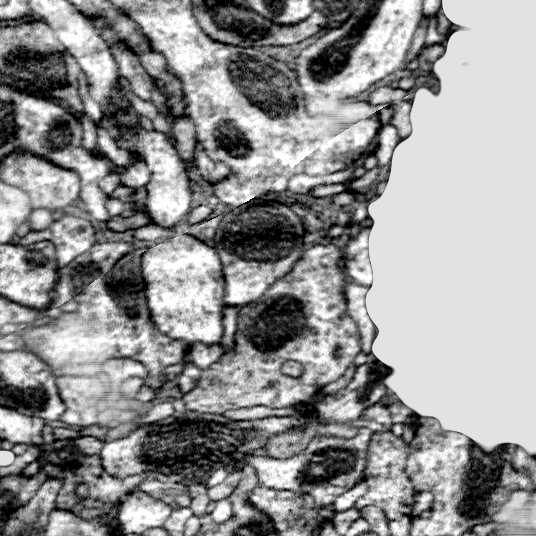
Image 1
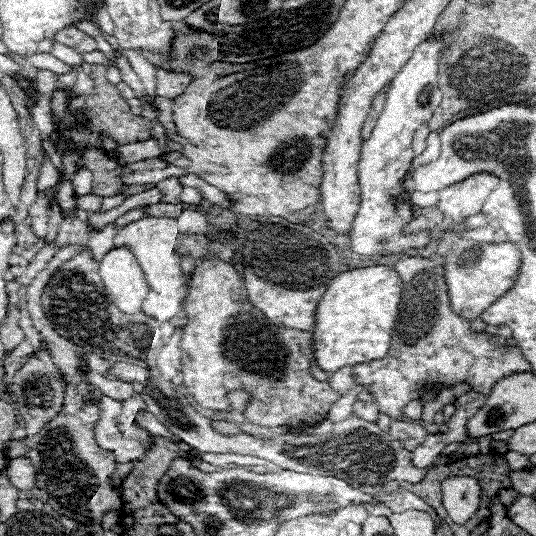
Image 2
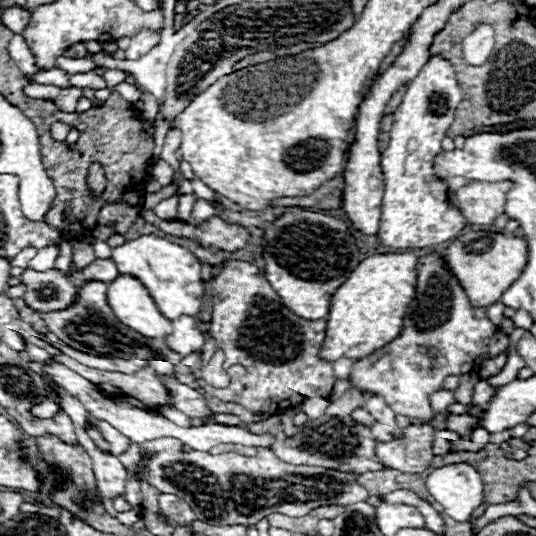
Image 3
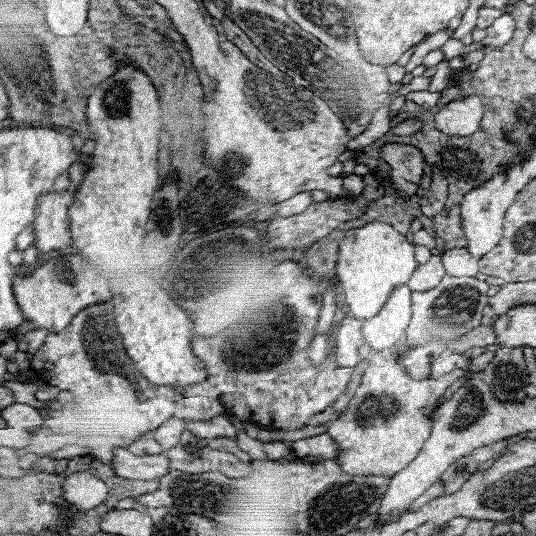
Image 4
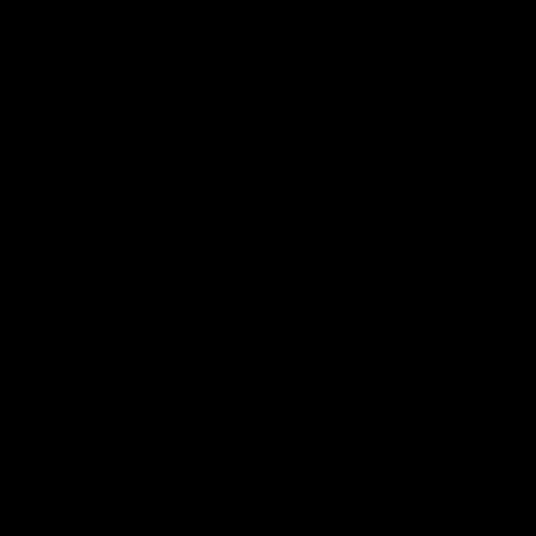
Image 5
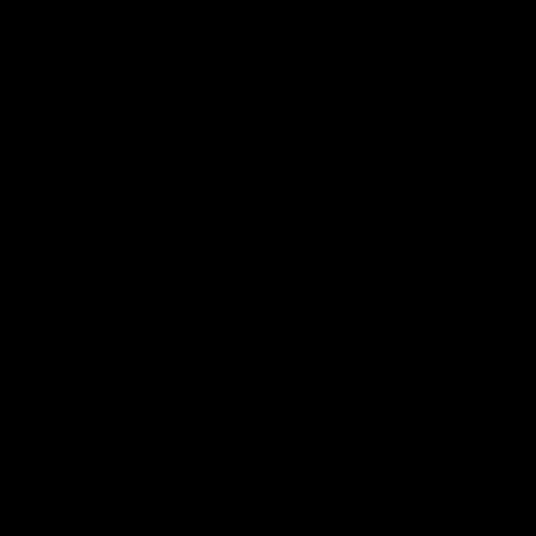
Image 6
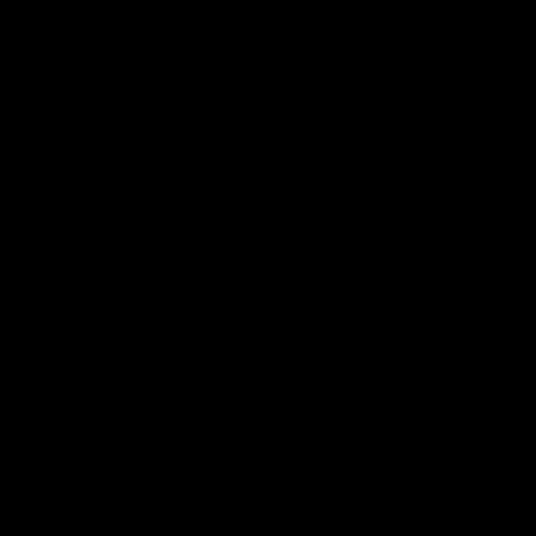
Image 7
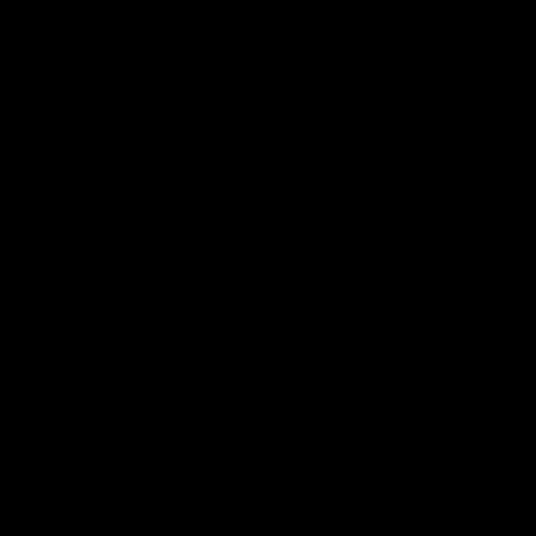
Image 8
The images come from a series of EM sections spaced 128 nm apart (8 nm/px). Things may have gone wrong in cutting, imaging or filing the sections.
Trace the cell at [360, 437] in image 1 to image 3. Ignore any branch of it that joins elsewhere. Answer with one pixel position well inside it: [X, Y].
[228, 489]

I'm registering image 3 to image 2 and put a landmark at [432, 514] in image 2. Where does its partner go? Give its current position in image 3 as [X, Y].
[420, 510]

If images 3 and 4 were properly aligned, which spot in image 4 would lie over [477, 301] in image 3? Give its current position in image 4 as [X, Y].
[51, 326]

